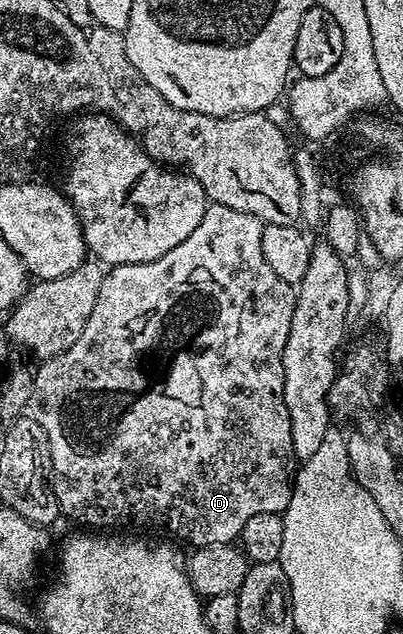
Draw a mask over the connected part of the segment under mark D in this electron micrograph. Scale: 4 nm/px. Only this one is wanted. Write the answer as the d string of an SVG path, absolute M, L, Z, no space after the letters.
M207 205L204 218L200 224L196 224L192 234L186 240L176 244L172 252L164 252L154 262L141 262L133 266L124 264L123 266L109 267L103 273L102 283L100 284L100 296L96 296L96 304L92 307L92 316L88 316L88 324L84 324L84 332L80 332L80 340L72 344L64 352L60 352L54 358L45 359L41 363L42 367L34 370L34 391L32 392L32 416L44 428L46 446L50 456L50 466L52 467L52 485L54 495L58 501L59 511L63 515L67 514L74 522L87 522L90 528L110 528L106 526L139 526L142 530L167 530L170 534L175 534L178 538L183 538L186 542L191 542L191 547L200 546L229 546L241 535L244 524L252 520L252 516L261 514L282 514L288 508L288 500L292 489L292 466L290 462L295 461L294 445L292 444L292 424L288 416L288 408L284 404L284 344L288 342L288 332L292 326L292 312L294 311L294 295L291 283L280 280L272 268L268 268L268 260L264 260L264 252L260 252L260 236L264 223L248 212L236 212L236 208L227 206Z

